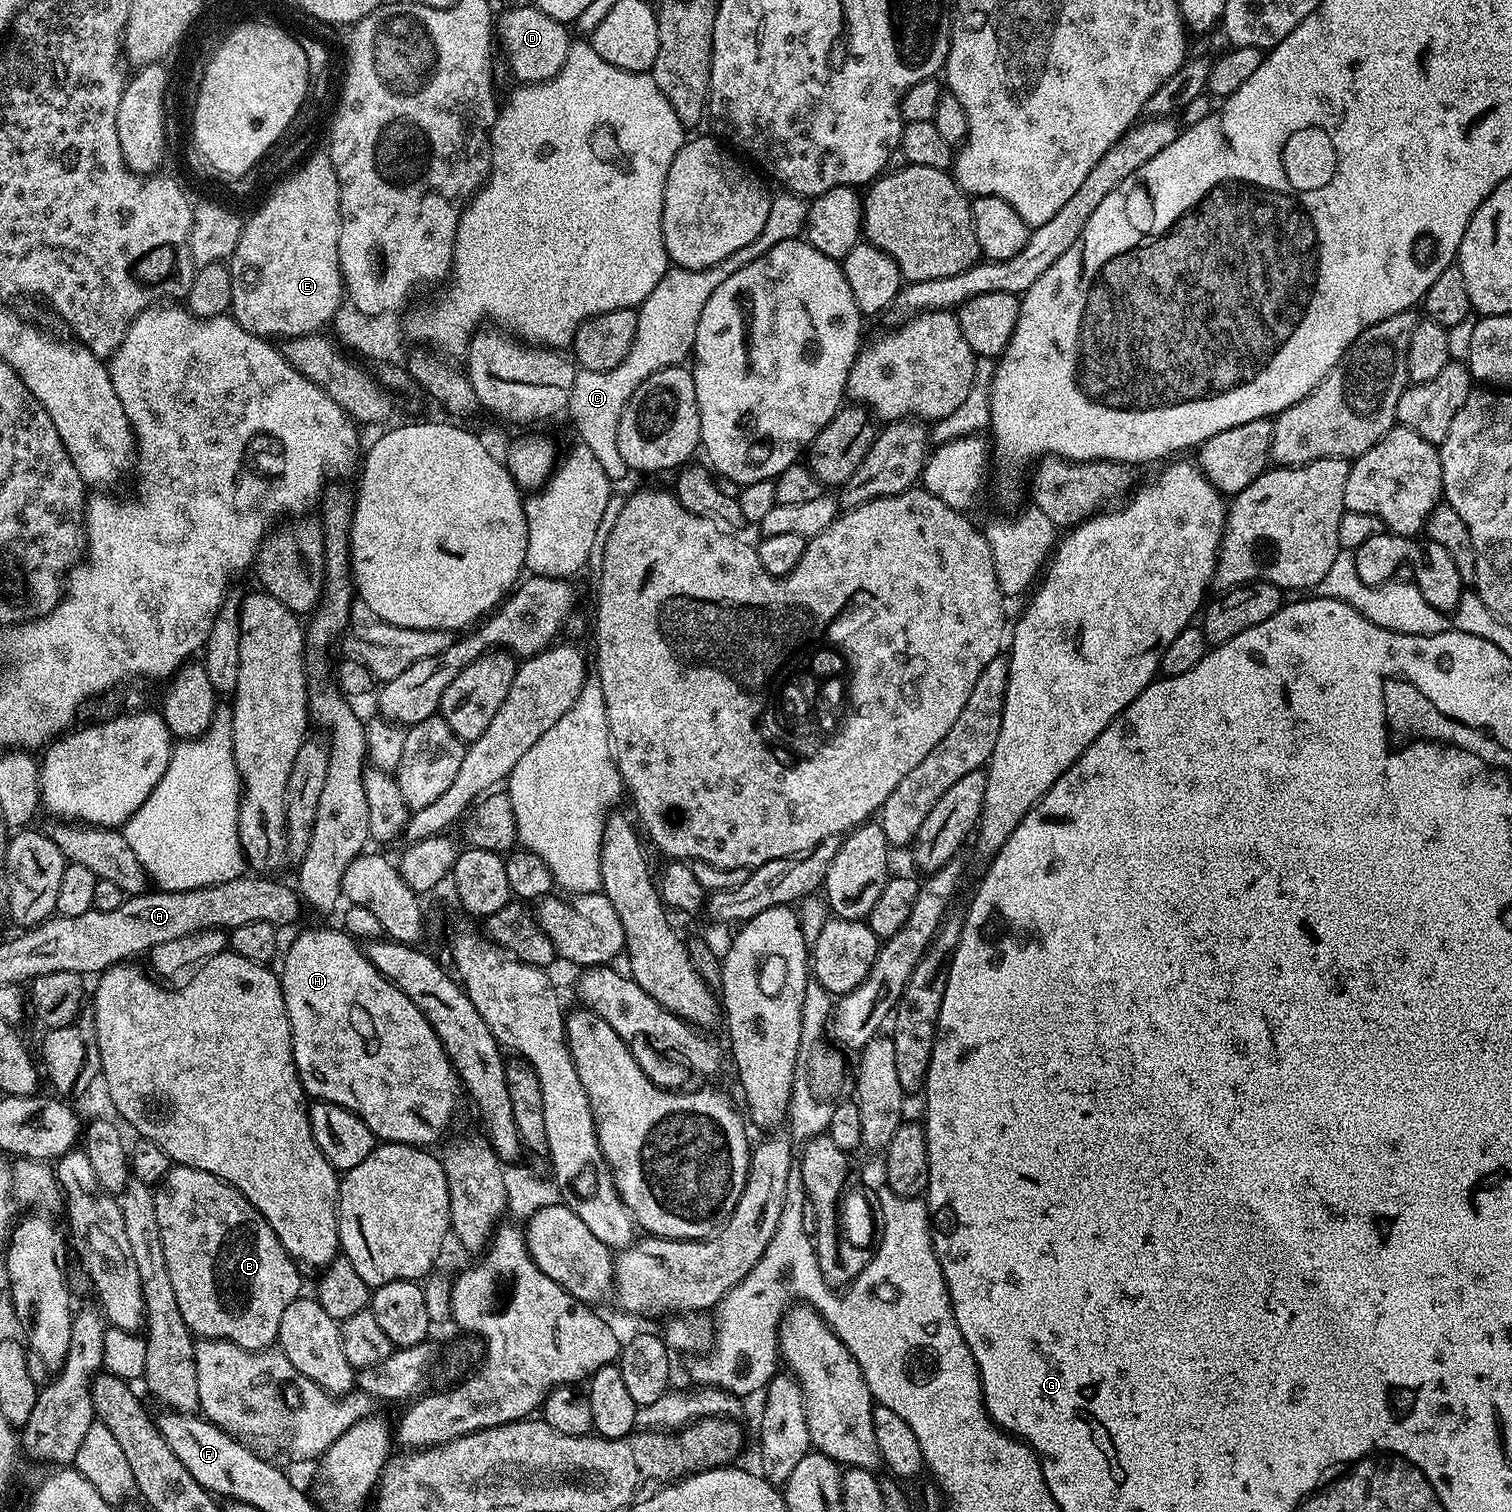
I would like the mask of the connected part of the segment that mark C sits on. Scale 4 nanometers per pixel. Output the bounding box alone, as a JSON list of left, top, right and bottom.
[566,254,742,484]

